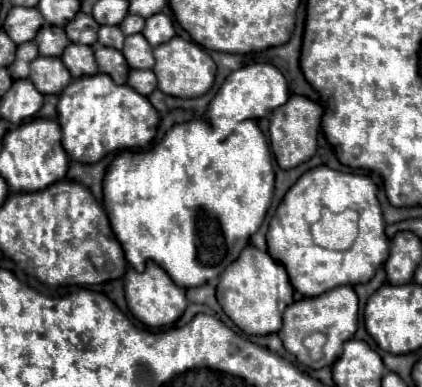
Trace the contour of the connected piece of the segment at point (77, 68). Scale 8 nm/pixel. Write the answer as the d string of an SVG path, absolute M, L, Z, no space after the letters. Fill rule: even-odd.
M70 43L64 53L62 53L62 63L68 67L72 77L82 77L82 75L96 75L98 65L94 59L94 49L88 45L78 45Z

